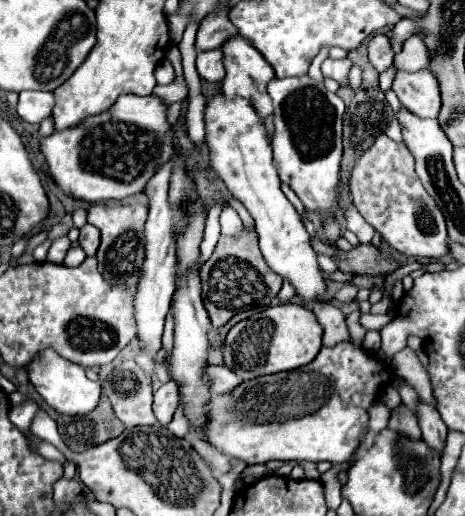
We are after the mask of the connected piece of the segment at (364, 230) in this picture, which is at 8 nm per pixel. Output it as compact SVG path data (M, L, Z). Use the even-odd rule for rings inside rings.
M356 208L346 210L346 226L348 226L350 232L354 232L358 236L360 244L370 244L374 234L376 234L376 230L358 214Z

